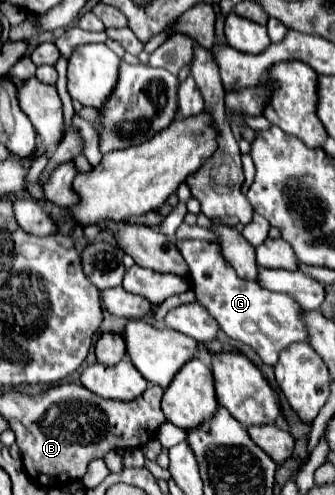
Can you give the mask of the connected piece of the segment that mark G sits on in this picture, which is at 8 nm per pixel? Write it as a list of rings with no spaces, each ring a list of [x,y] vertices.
[[[176,241],[180,253],[184,255],[196,301],[218,321],[220,329],[246,345],[250,345],[264,363],[276,365],[278,355],[292,343],[308,341],[308,333],[302,321],[302,309],[292,301],[292,297],[282,293],[272,293],[256,285],[254,281],[244,281],[236,275],[232,265],[220,255],[218,245],[206,241]]]

